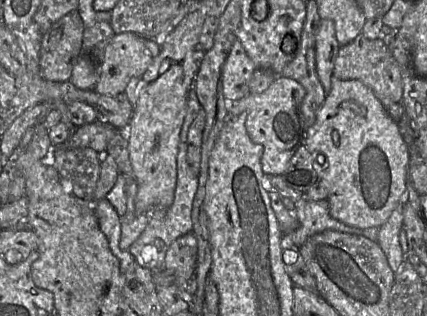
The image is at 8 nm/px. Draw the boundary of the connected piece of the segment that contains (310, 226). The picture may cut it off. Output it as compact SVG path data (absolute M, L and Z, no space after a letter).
M302 197L295 202L293 214L299 222L299 227L291 233L284 234L286 247L300 247L309 237L325 230L362 235L374 242L377 242L378 239L377 227L360 229L334 219L330 215L329 202L327 199L313 201L307 197Z

